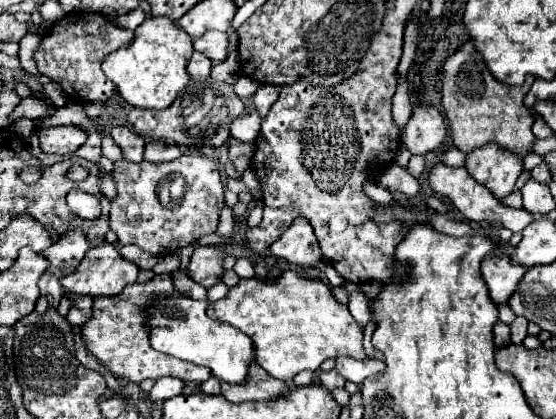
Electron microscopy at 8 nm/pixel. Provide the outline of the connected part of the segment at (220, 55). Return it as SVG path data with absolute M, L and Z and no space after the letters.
M207 32L201 38L193 40L193 46L197 52L205 54L207 58L219 62L225 60L225 50L227 50L227 34L223 32Z

